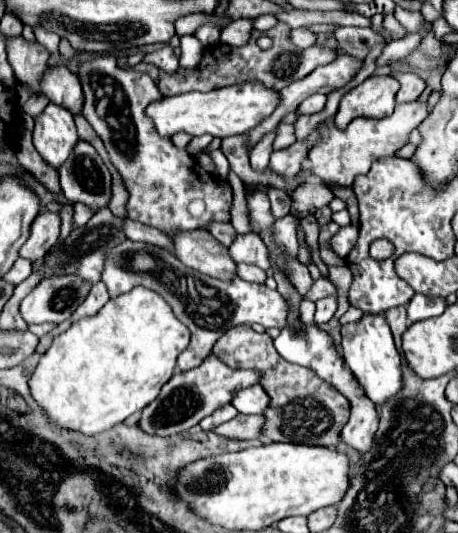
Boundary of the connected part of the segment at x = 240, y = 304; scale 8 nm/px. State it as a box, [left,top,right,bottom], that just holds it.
[101,240,287,372]

